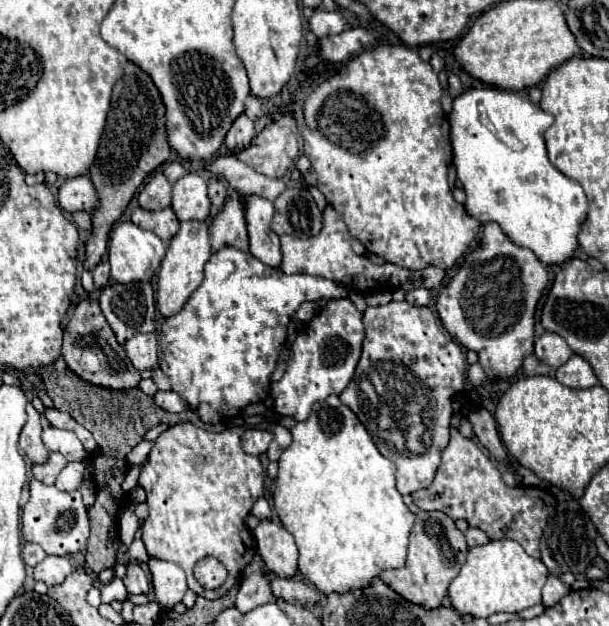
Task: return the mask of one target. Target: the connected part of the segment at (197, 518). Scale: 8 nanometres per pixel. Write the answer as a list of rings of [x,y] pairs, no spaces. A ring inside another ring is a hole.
[[[177,423],[155,439],[149,459],[139,473],[139,485],[147,491],[147,505],[149,505],[149,517],[145,519],[141,533],[149,557],[157,557],[181,565],[187,573],[189,589],[193,589],[197,595],[207,599],[217,599],[225,595],[235,583],[235,577],[255,555],[255,541],[245,527],[245,517],[249,515],[259,495],[263,495],[265,471],[259,457],[247,455],[241,449],[241,435],[243,435],[241,427],[231,427],[221,433],[211,433],[193,423]],[[207,555],[219,559],[229,571],[227,581],[211,591],[201,589],[201,585],[193,577],[193,565]]]

